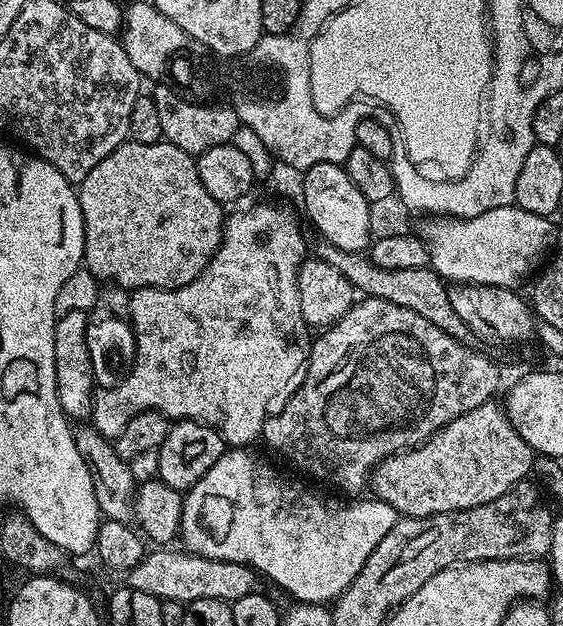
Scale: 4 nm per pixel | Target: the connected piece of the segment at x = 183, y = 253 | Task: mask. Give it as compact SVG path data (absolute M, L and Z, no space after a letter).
M126 142L118 146L114 152L107 154L87 178L79 186L77 200L81 204L81 213L83 214L83 226L85 227L85 258L84 267L89 270L91 275L98 282L105 280L114 280L112 283L118 288L126 290L136 290L138 288L182 288L191 281L209 265L209 259L217 253L217 247L221 244L221 235L225 232L226 213L211 194L207 194L207 189L203 187L203 182L199 182L199 174L194 157L189 156L183 150L179 150L175 145L168 142L159 144L134 144Z

